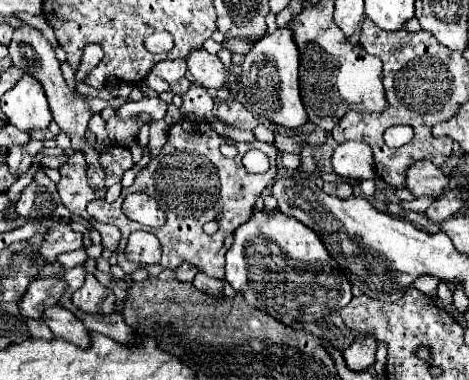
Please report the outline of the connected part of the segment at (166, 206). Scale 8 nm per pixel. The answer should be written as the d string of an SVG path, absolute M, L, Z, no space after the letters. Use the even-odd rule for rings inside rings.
M180 120L180 122L176 122L176 124L170 126L170 130L168 130L168 140L166 140L164 148L160 150L160 154L158 154L156 158L152 158L152 160L148 162L148 166L146 166L144 170L138 172L134 184L132 184L130 188L122 188L118 200L114 200L114 202L106 202L106 198L92 200L92 202L88 204L88 214L90 214L90 218L94 218L94 220L98 220L98 222L116 224L116 226L120 228L120 232L122 232L122 242L126 244L126 242L128 242L128 236L130 236L134 230L146 230L146 226L142 226L142 224L138 224L138 222L126 218L124 212L122 212L122 202L124 202L124 198L126 198L128 194L132 194L132 192L144 192L144 194L152 196L152 198L158 202L160 210L162 210L162 212L166 214L166 218L168 218L164 226L150 230L150 232L160 240L160 244L162 244L162 260L160 260L158 264L150 264L150 266L148 266L148 272L154 276L154 274L158 274L158 272L164 270L164 268L178 268L182 262L190 262L190 264L198 266L202 272L206 272L206 274L212 276L212 278L224 278L224 254L226 254L224 238L226 238L228 234L232 234L240 224L248 222L248 218L252 216L252 206L254 206L254 202L262 196L262 192L264 192L264 190L274 182L274 178L276 178L276 158L278 158L278 150L276 150L274 144L270 144L270 142L262 142L262 140L254 140L254 142L232 142L232 140L220 136L220 134L212 128L212 124L208 124L208 122L202 122L202 120L196 120L196 122L192 122L192 120ZM222 142L230 142L230 144L236 146L236 150L238 150L236 158L226 158L226 156L220 154L218 148L220 148ZM250 148L258 148L258 150L262 150L262 152L268 154L268 158L270 158L270 170L268 170L266 174L250 174L250 172L246 172L246 168L242 166L242 156L244 156ZM218 214L222 214L218 232L212 234L212 236L204 234L202 226L204 226L208 220L214 220Z

